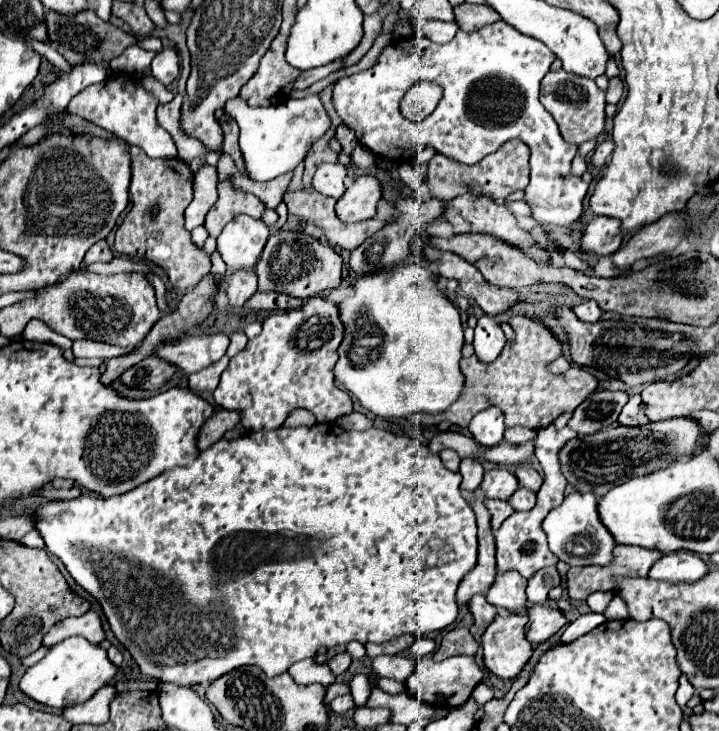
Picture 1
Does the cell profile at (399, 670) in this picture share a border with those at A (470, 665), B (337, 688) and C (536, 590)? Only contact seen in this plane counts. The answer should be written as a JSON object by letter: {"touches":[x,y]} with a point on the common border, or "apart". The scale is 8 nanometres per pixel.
{"A":{"touches":[412,671]},"B":"apart","C":"apart"}

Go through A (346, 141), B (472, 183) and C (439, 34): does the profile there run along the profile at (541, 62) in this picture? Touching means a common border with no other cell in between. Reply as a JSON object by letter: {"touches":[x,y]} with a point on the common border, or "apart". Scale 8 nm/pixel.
{"A":{"touches":[351,129]},"B":{"touches":[495,151]},"C":{"touches":[434,41]}}

